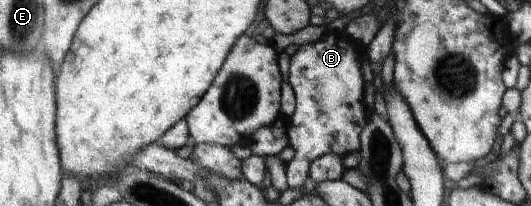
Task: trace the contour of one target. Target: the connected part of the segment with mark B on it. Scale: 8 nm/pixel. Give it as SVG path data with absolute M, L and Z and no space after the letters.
M327 31L319 41L297 47L296 52L291 56L289 84L295 92L297 105L293 115L286 120L288 146L295 150L293 159L286 165L286 181L289 188L299 188L307 184L311 163L315 159L328 154L343 158L360 149L360 134L366 127L369 113L364 103L366 87L362 63L364 52L347 33L339 35Z

